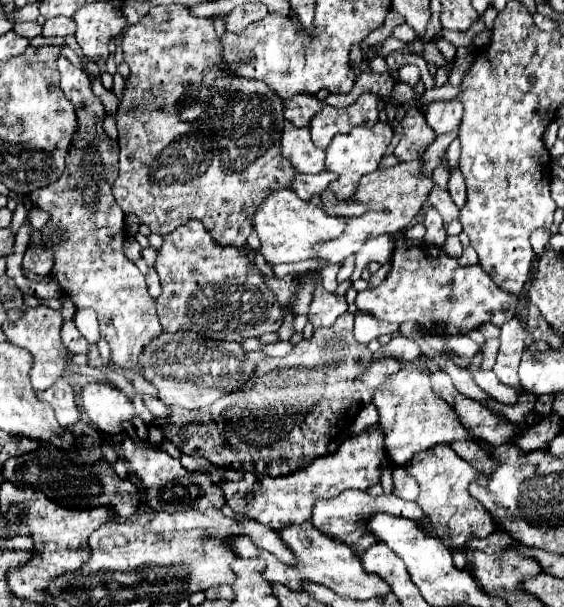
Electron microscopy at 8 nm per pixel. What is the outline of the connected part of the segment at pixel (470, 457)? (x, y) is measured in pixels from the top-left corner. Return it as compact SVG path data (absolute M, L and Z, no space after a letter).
M405 365L399 373L387 379L387 389L375 393L373 403L379 413L377 425L381 427L385 437L385 453L395 465L405 467L415 455L419 455L421 451L429 451L435 445L455 445L455 453L477 471L489 473L495 467L493 459L473 441L475 437L463 429L449 405L431 391L429 373Z

